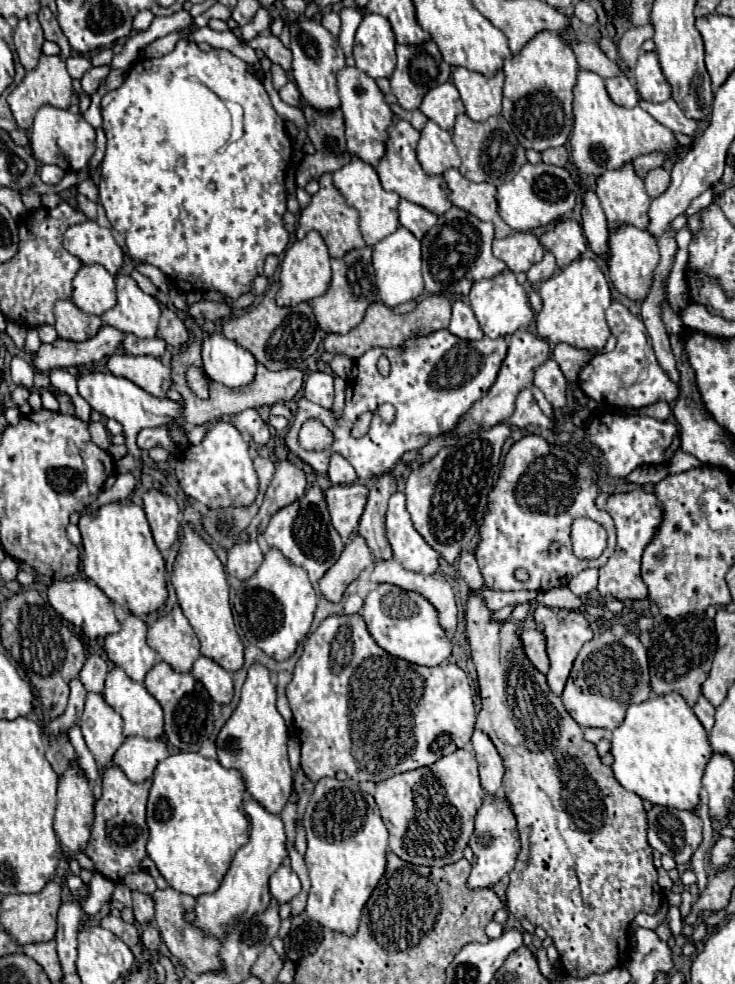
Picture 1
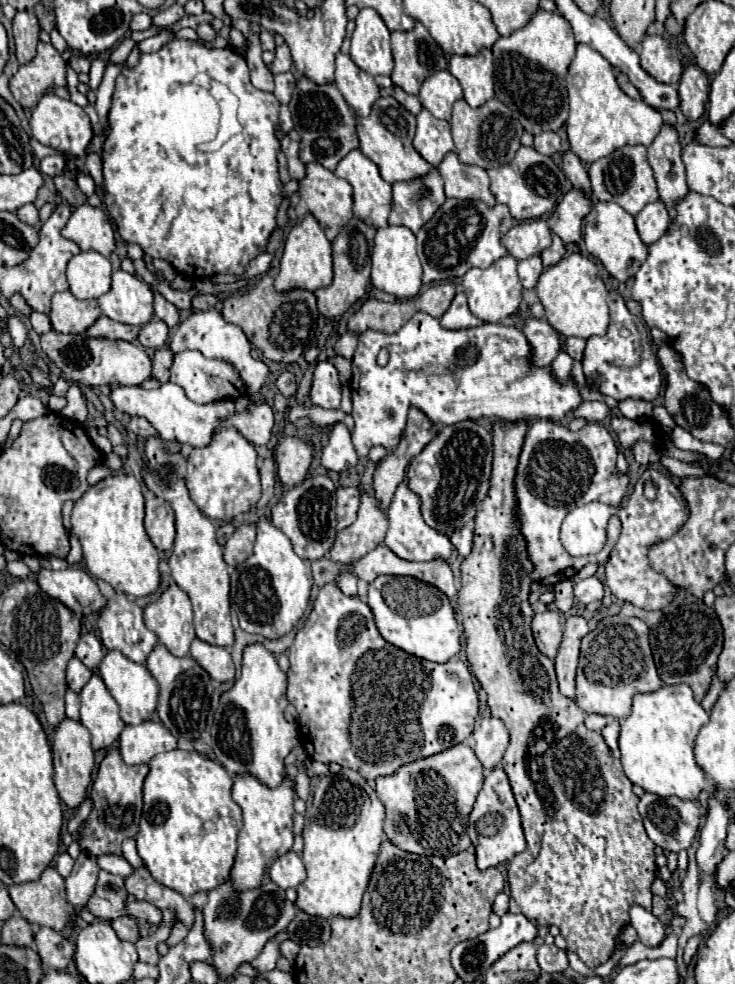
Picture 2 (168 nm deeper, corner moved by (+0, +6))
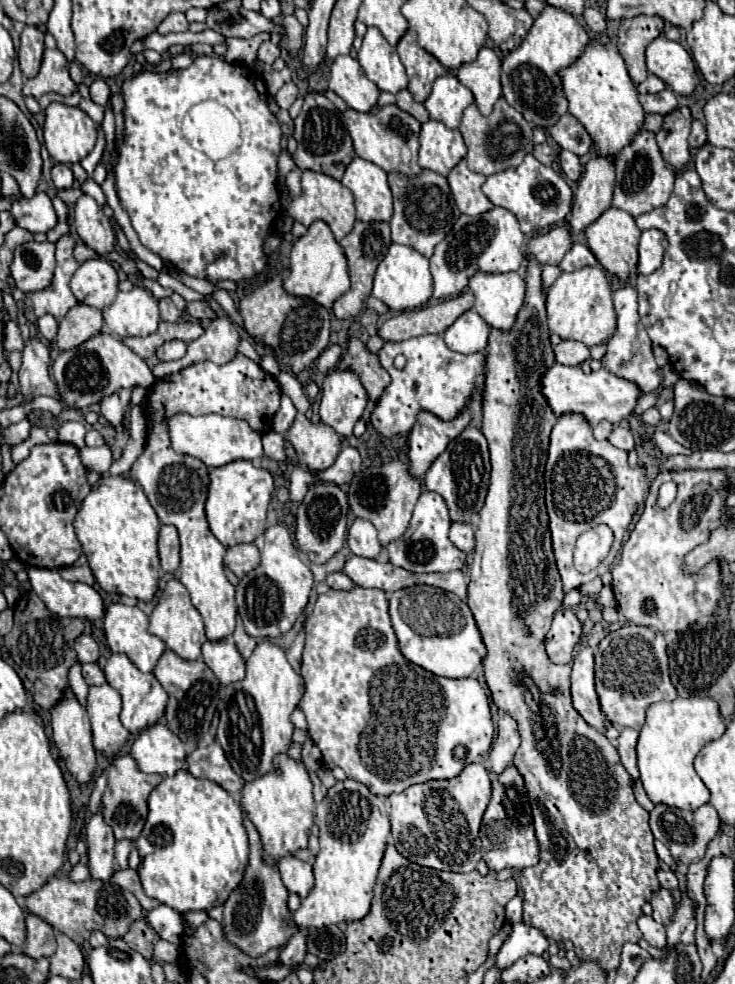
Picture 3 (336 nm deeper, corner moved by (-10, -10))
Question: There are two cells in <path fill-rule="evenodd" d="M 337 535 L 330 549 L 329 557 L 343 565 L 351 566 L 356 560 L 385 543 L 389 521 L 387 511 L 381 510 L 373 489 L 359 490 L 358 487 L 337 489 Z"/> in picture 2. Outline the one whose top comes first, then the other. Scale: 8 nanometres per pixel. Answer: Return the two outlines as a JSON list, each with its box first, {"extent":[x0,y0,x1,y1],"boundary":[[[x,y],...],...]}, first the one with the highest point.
[{"extent":[337,487,360,531],"boundary":[[[358,487],[337,489],[337,531],[345,530],[357,519],[360,495]]]},{"extent":[329,489,389,566],"boundary":[[[373,489],[359,490],[360,504],[357,519],[345,530],[337,531],[329,557],[351,566],[356,560],[385,543],[389,521],[387,511],[381,510]]]}]

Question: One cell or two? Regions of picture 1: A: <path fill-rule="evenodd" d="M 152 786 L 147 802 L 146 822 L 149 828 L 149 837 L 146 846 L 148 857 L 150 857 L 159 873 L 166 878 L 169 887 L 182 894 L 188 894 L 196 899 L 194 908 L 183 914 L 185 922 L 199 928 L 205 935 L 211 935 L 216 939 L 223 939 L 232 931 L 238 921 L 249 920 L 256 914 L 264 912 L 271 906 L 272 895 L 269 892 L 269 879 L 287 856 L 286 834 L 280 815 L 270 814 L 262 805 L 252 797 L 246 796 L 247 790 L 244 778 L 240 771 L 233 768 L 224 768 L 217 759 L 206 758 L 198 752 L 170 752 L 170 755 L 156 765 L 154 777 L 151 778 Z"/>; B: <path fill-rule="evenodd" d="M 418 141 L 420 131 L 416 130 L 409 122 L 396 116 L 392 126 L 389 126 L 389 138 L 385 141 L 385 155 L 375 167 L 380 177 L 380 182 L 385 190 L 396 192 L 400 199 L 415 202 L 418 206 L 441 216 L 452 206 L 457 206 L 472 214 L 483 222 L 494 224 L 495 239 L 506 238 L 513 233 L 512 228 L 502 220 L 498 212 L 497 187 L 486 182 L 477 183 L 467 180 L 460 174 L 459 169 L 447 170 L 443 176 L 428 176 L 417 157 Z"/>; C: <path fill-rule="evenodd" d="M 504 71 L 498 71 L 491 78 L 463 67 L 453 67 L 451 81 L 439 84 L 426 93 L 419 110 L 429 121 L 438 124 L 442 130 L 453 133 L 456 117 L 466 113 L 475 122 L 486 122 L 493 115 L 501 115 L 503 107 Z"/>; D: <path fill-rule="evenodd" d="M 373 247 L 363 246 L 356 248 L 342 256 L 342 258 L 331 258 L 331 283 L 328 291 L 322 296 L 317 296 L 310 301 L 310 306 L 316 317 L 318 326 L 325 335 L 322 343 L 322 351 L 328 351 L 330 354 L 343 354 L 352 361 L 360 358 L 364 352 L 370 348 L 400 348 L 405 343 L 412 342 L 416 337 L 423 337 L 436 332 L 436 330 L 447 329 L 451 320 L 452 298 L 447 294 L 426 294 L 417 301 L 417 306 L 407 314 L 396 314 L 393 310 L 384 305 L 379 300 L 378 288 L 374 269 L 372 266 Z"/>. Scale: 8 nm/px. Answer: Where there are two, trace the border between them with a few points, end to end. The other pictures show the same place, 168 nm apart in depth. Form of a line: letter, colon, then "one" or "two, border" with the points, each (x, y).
A: two, border (246, 796), (243, 809), (248, 819), (247, 841), (235, 852), (216, 889), (194, 898)
B: two, border (442, 176), (449, 191), (448, 197), (452, 205)
C: two, border (452, 81), (463, 103), (465, 112)
D: two, border (378, 300), (365, 310), (362, 319), (346, 333), (326, 334)

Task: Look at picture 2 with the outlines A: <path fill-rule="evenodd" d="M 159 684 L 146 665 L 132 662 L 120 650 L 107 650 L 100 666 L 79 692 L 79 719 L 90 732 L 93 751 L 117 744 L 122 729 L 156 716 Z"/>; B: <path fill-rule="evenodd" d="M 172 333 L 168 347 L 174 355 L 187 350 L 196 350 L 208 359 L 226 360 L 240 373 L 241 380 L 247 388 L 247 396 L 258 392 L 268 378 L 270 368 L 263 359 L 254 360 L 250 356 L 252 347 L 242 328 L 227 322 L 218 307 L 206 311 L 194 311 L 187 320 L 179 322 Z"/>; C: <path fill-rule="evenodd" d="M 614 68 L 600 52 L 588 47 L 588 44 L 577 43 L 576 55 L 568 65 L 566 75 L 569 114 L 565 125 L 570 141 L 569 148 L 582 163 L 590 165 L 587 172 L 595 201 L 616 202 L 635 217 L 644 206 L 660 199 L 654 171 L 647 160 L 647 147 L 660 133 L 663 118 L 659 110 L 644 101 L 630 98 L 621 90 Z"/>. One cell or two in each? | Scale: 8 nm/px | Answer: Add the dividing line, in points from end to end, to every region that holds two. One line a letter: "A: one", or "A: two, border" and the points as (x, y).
A: two, border (96, 672), (116, 702), (119, 709), (119, 717), (126, 725)
B: one
C: two, border (647, 146), (640, 143), (625, 143), (589, 164)

